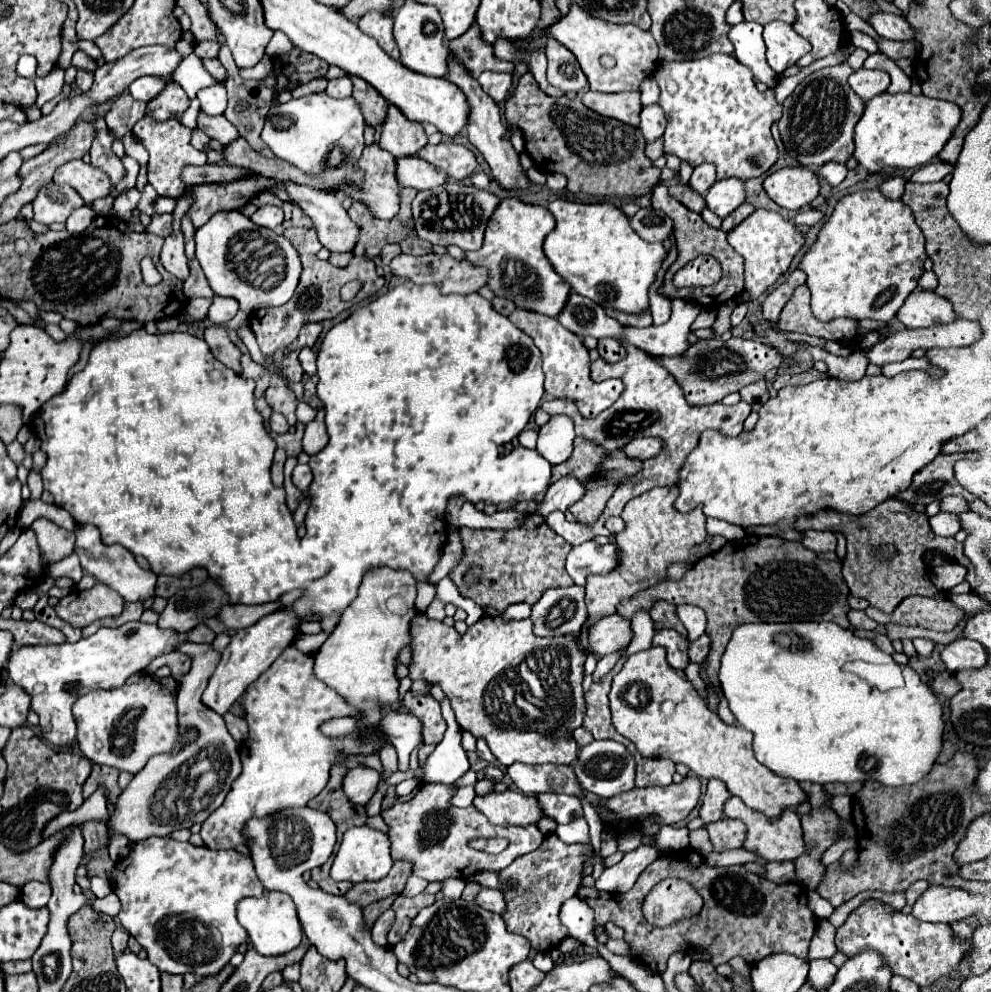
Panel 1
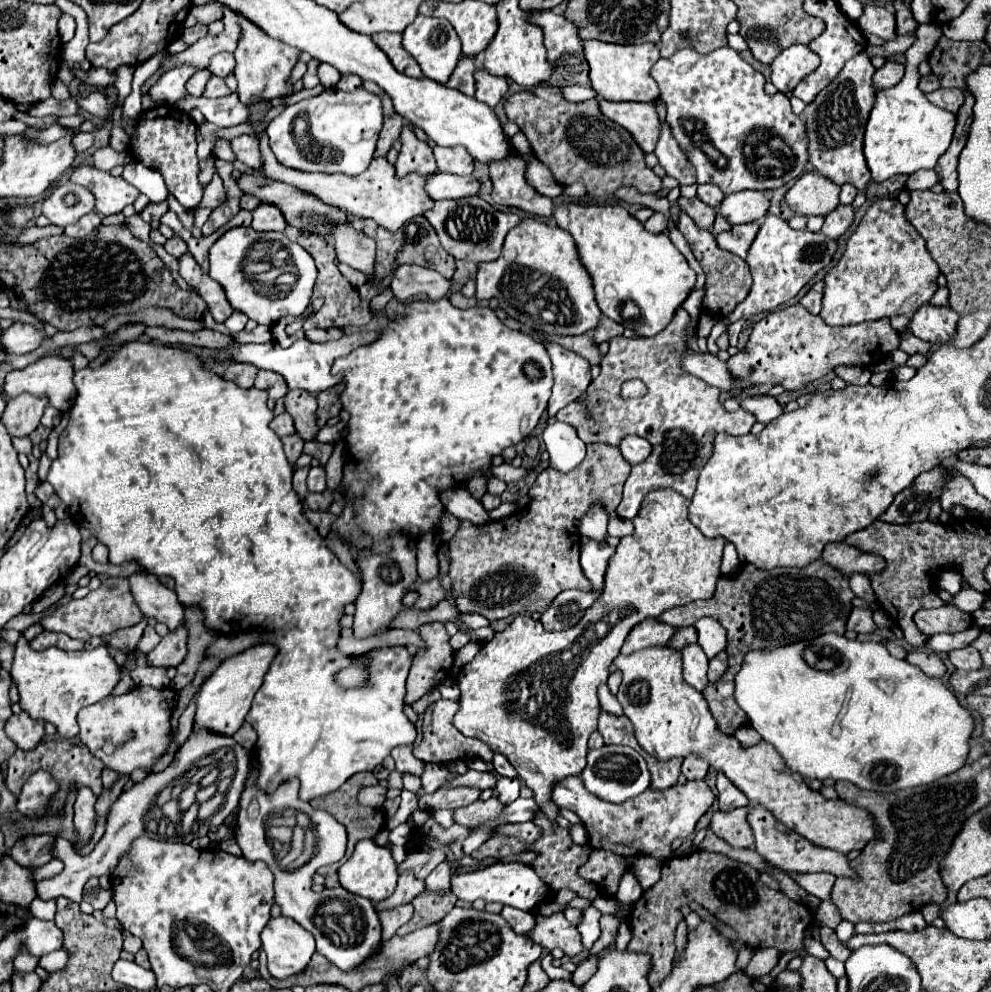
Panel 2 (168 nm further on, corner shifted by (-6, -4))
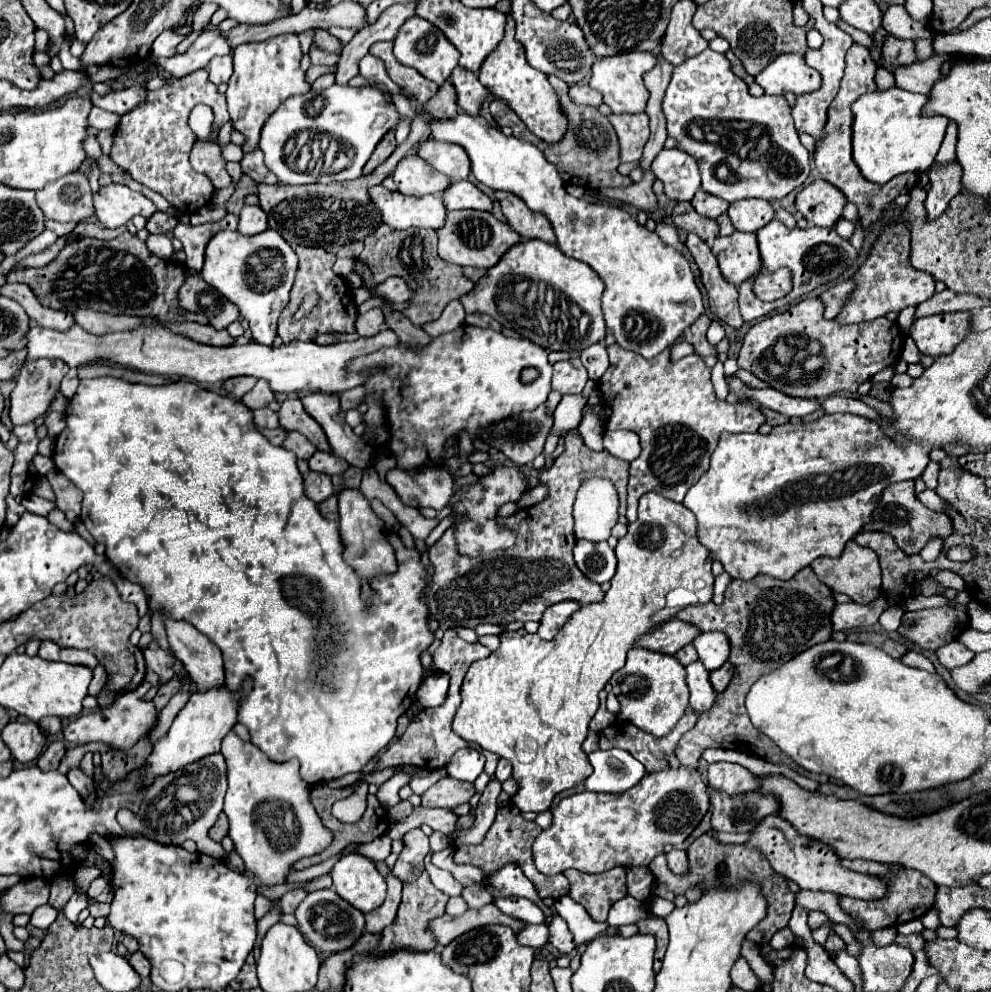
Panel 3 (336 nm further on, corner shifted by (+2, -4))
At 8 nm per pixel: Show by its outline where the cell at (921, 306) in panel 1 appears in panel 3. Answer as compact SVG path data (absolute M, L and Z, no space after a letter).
M940 313L920 317L910 327L910 337L916 341L922 355L948 355L970 333L972 313Z

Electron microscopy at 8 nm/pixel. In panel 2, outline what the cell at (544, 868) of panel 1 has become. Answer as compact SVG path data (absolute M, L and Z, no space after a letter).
M556 911L550 917L536 913L534 917L536 917L536 925L534 931L526 935L528 939L532 939L534 943L542 945L548 951L560 947L568 957L576 957L578 953L584 951L578 929L572 923L568 923L562 913Z

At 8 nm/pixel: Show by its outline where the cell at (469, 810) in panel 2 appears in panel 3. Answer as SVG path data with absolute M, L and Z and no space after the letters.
M420 805L420 807L414 807L412 813L404 821L392 825L388 835L390 835L390 839L402 839L402 835L406 831L418 829L424 823L430 825L434 831L450 835L456 831L456 821L458 821L458 817L452 813L452 809L434 809L434 807L422 807Z

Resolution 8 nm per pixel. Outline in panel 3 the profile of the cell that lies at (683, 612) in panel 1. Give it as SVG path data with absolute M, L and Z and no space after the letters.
M702 633L700 637L694 639L694 647L698 651L698 657L702 665L708 671L716 671L722 667L730 655L730 645L724 633Z

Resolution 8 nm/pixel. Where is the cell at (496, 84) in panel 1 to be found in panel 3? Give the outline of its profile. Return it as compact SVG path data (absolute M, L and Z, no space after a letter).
M456 67L450 75L450 81L456 89L456 103L466 115L478 115L480 105L488 97L488 89L478 81L478 77L462 67Z

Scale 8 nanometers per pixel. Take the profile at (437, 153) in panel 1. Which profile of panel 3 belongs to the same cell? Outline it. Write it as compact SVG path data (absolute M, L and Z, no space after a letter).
M428 139L418 149L418 157L454 181L464 181L470 175L470 159L466 151L456 143L440 143L436 139Z

